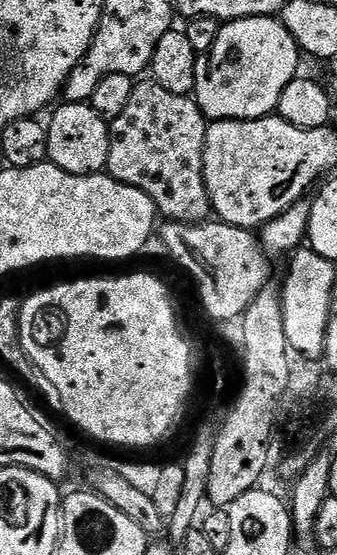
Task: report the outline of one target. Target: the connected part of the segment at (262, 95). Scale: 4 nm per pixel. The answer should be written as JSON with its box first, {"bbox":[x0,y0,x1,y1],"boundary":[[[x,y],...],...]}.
{"bbox":[193,17,302,120],"boundary":[[[273,17],[242,18],[227,21],[221,27],[214,46],[196,62],[196,82],[193,97],[207,119],[218,120],[258,120],[276,112],[282,91],[291,80],[297,79],[296,67],[302,61],[299,46]]]}

